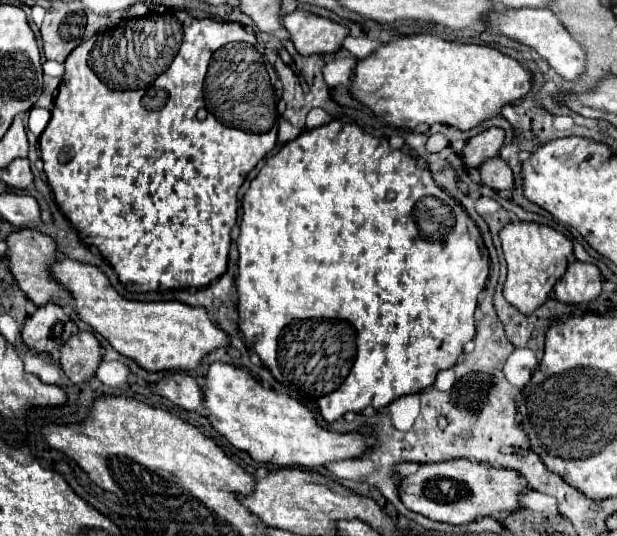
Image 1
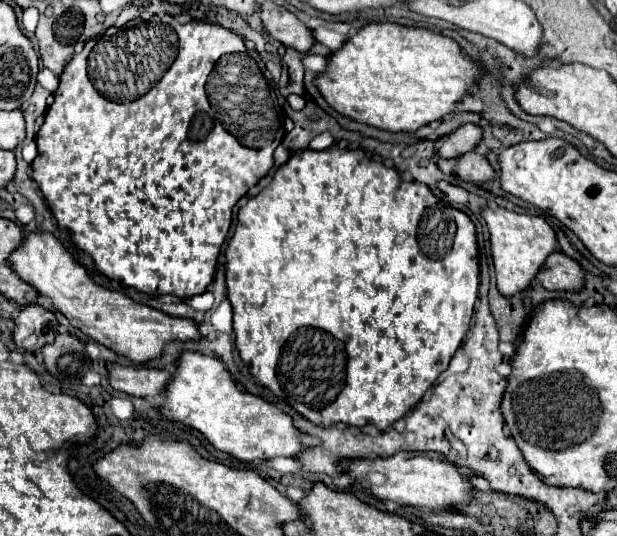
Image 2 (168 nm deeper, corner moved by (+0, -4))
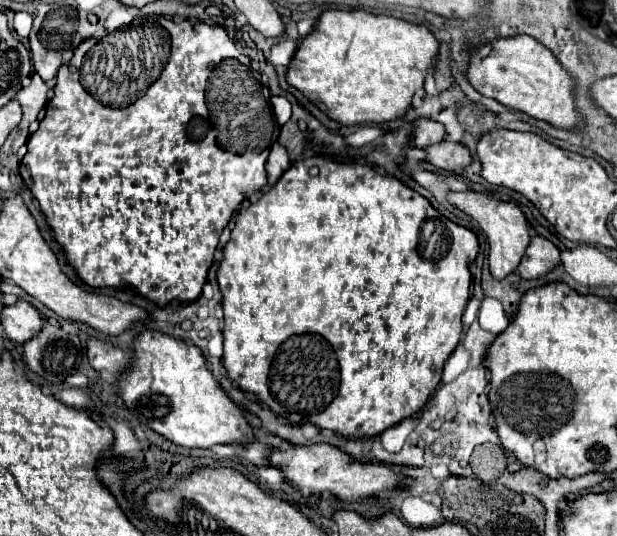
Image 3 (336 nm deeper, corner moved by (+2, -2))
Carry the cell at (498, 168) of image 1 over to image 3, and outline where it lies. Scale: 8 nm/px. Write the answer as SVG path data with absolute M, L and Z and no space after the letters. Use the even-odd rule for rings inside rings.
M440 142L432 148L426 148L428 152L428 162L436 168L442 168L446 172L462 172L472 164L472 154L466 146L462 144L452 144L452 142Z

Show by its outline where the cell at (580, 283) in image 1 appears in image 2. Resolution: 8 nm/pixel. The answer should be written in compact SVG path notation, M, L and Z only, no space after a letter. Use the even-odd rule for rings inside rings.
M552 252L540 268L536 282L548 290L580 290L584 284L584 270L562 252Z

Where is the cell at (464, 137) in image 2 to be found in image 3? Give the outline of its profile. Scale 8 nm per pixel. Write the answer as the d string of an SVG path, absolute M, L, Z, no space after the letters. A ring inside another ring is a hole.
M420 118L416 122L414 138L412 138L414 146L428 148L428 146L434 146L434 144L444 142L444 140L446 140L446 128L444 128L444 124L428 120L428 118Z

